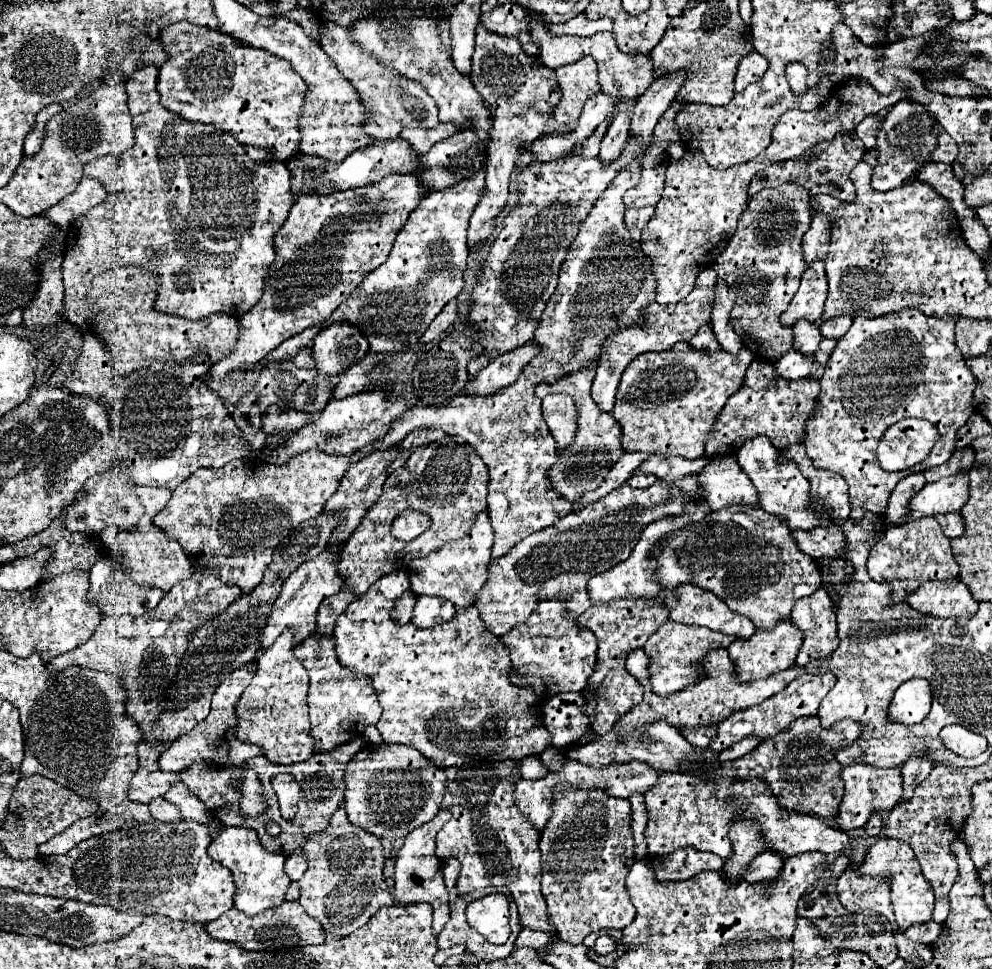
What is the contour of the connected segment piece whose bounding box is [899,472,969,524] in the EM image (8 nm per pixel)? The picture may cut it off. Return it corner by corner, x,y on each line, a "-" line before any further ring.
969,472
955,474
949,478
941,478
939,482
925,484
917,496
913,496
909,508
911,514
899,524
907,520
917,520
921,516
935,516
935,514
947,514
947,512
959,512
961,506
969,498

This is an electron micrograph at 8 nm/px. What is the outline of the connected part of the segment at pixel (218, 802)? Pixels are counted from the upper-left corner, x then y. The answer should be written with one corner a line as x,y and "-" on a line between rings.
203,762
203,766
189,766
187,770
181,770
181,780
213,812
219,812
223,806
229,806
229,804
233,808
239,806
239,796
235,798
235,790
233,790
233,784
237,784
237,782
233,782
233,776
239,776
239,774
235,774
235,770
231,769
231,766
229,766
229,770
211,770
211,766
205,766
205,762

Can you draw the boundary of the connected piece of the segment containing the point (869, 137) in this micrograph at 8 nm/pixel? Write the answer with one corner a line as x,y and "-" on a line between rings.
867,116
867,118
855,128
857,138
863,140
863,144
865,144
867,150
871,150
871,146
875,146
877,134
879,134
879,126
881,126
879,116

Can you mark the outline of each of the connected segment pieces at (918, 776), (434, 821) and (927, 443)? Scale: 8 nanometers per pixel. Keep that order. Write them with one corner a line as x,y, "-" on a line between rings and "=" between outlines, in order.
919,754
919,758
909,758
905,764
903,764
903,800
911,798
913,796
913,788
923,782
927,778
927,774
931,772
931,766
935,762
927,762
927,758
923,758
923,754
=
439,810
435,814
435,818
431,818
429,822
425,822
423,826
415,828
403,842
399,854
397,854
397,864
395,864
395,888
393,888
393,896
395,902
401,906
407,904
417,904
417,902
429,902
433,904
437,910
435,914
435,922
433,922
433,932
439,934
449,918
449,904
447,904
447,888
443,882
443,872
441,872
441,860
435,856
435,836
437,832
443,828
443,824
447,824
447,818
451,818
451,810
=
905,418
889,426
879,442
877,456
883,470
897,472
919,464
937,442
939,434
931,422

